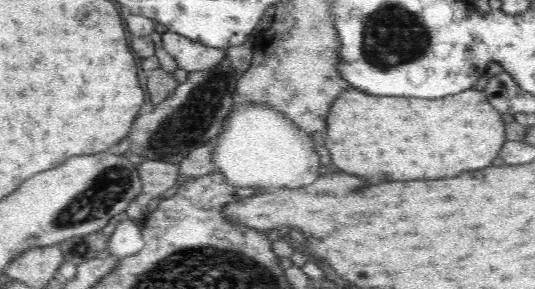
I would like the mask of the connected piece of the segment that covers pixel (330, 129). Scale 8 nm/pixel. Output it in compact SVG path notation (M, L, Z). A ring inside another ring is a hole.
M465 89L465 92L458 92L453 96L446 96L441 100L417 100L417 98L403 98L403 96L395 96L395 98L389 98L389 96L369 96L359 90L345 90L343 94L339 95L333 101L328 115L326 116L326 132L327 139L324 140L324 146L329 148L330 156L333 160L333 164L341 170L341 172L349 172L349 174L355 174L355 176L363 176L369 184L379 184L379 182L391 182L391 180L419 180L419 178L447 178L447 176L457 176L465 170L479 170L479 168L487 168L491 166L491 162L498 156L498 152L502 147L502 144L506 140L505 136L505 124L508 121L508 117L499 112L496 108L493 108L492 104L489 104L488 97L485 92L475 91L475 89Z

